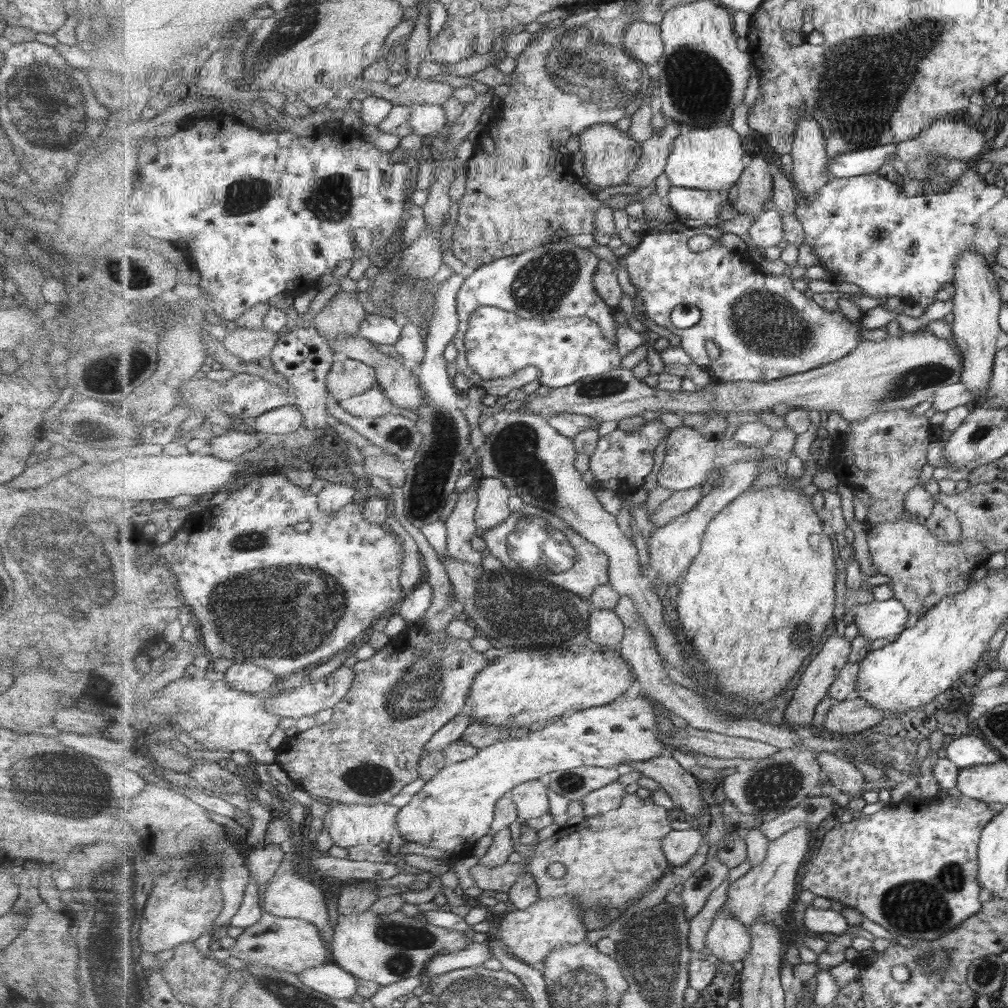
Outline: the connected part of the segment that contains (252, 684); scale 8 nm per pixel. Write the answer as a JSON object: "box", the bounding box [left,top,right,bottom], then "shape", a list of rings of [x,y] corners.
{"box":[223,662,279,693],"shape":[[[233,662],[226,670],[223,680],[231,688],[241,692],[257,693],[272,687],[279,677],[265,667],[253,663]]]}

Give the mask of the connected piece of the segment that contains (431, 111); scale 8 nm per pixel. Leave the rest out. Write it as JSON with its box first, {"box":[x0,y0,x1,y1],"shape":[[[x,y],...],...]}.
{"box":[411,105,450,138],"shape":[[[411,105],[411,128],[423,138],[447,132],[450,123],[444,105]]]}

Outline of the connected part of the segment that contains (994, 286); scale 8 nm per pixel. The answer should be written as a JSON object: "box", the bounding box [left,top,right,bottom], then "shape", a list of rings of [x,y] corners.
{"box":[951,251,1005,406],"shape":[[[965,251],[965,254],[957,259],[957,280],[952,286],[954,321],[951,330],[964,364],[960,381],[975,393],[973,403],[977,406],[984,402],[989,392],[996,354],[1004,343],[1005,330],[1000,325],[1000,312],[1004,306],[1004,299],[1000,293],[998,275],[991,270],[987,257],[981,255],[979,251]]]}

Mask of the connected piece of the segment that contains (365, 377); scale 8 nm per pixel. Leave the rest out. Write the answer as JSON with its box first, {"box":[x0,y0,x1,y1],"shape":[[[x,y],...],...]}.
{"box":[327,358,376,401],"shape":[[[351,358],[334,362],[327,376],[330,396],[337,401],[348,399],[358,391],[368,391],[376,384],[376,368]]]}

